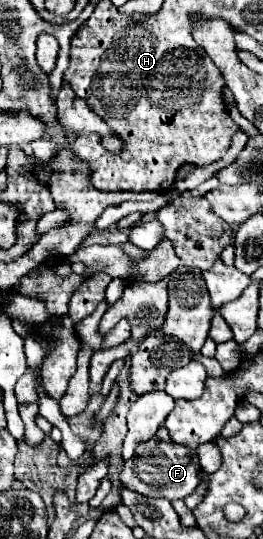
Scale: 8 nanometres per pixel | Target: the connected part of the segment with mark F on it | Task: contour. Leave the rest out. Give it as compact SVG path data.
M162 426L154 438L142 442L136 448L134 458L124 462L124 468L120 472L120 482L126 488L132 488L144 496L152 496L152 498L168 498L172 500L182 500L184 496L192 494L198 486L198 472L200 472L200 464L198 464L198 454L196 450L188 450L184 446L176 446L170 436L168 430Z

